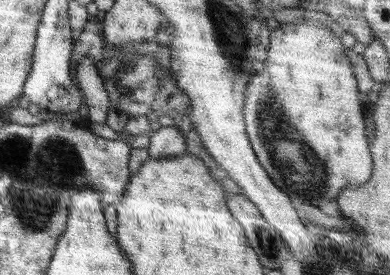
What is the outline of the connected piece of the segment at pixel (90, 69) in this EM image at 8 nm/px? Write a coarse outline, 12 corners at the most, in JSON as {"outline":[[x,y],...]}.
{"outline":[[90,56],[76,66],[75,83],[90,123],[105,124],[110,98]]}

